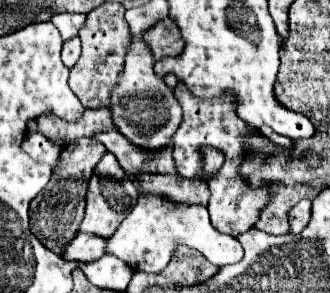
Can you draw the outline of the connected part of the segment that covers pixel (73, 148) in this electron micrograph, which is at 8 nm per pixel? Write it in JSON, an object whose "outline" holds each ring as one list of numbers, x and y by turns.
{"outline":[[76,139,74,143,68,143,68,147,62,149,58,163,52,169,50,183,32,199,30,203,30,231,38,237,42,245,46,245,50,251,62,255,66,245,78,235,78,225,84,217,86,207,86,187,88,179,92,177,92,169,100,161,100,157,106,153,104,145,96,139]]}

